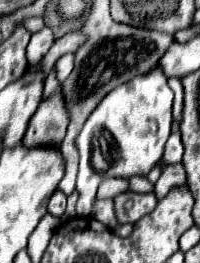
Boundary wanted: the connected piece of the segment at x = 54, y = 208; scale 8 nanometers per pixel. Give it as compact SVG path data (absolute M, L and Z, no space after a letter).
M57 190L57 192L51 196L51 200L49 200L47 212L49 212L51 216L55 216L55 218L63 216L63 212L65 212L65 202L67 202L67 196Z

